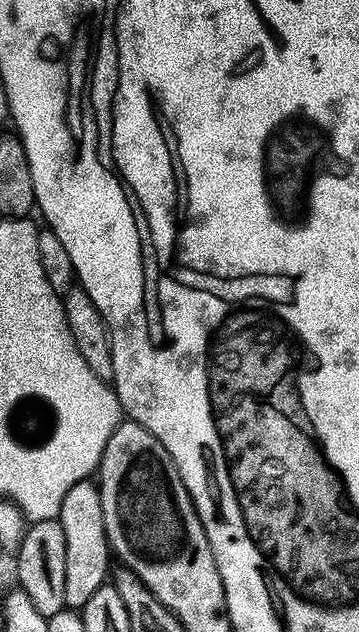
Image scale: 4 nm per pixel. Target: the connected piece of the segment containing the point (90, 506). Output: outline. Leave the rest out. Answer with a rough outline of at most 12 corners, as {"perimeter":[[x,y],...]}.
{"perimeter":[[99,486],[61,499],[65,606],[82,611],[108,584],[113,554]]}

